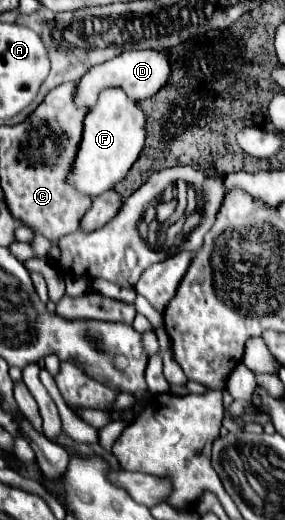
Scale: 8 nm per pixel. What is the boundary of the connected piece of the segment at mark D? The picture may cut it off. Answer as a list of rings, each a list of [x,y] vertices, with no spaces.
[[[154,49],[126,51],[118,57],[114,57],[112,61],[106,61],[104,65],[96,65],[96,67],[92,67],[92,71],[88,71],[78,83],[76,101],[78,101],[78,105],[92,107],[96,103],[96,97],[98,97],[100,89],[116,87],[116,85],[124,87],[126,93],[134,101],[142,101],[142,99],[148,99],[148,97],[156,95],[166,85],[168,77],[170,77],[170,57],[168,57],[166,49],[162,49],[162,51],[154,51]]]

